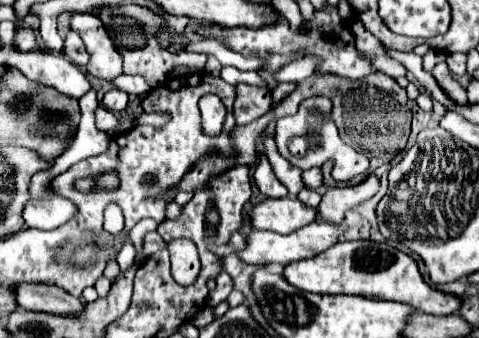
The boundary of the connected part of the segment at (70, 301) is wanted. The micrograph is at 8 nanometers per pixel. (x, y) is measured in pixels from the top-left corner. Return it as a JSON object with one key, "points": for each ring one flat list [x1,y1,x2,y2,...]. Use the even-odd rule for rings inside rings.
{"points":[[24,284,18,288,18,304,22,304,24,310,56,316,78,316,84,310,82,300,48,284]]}

